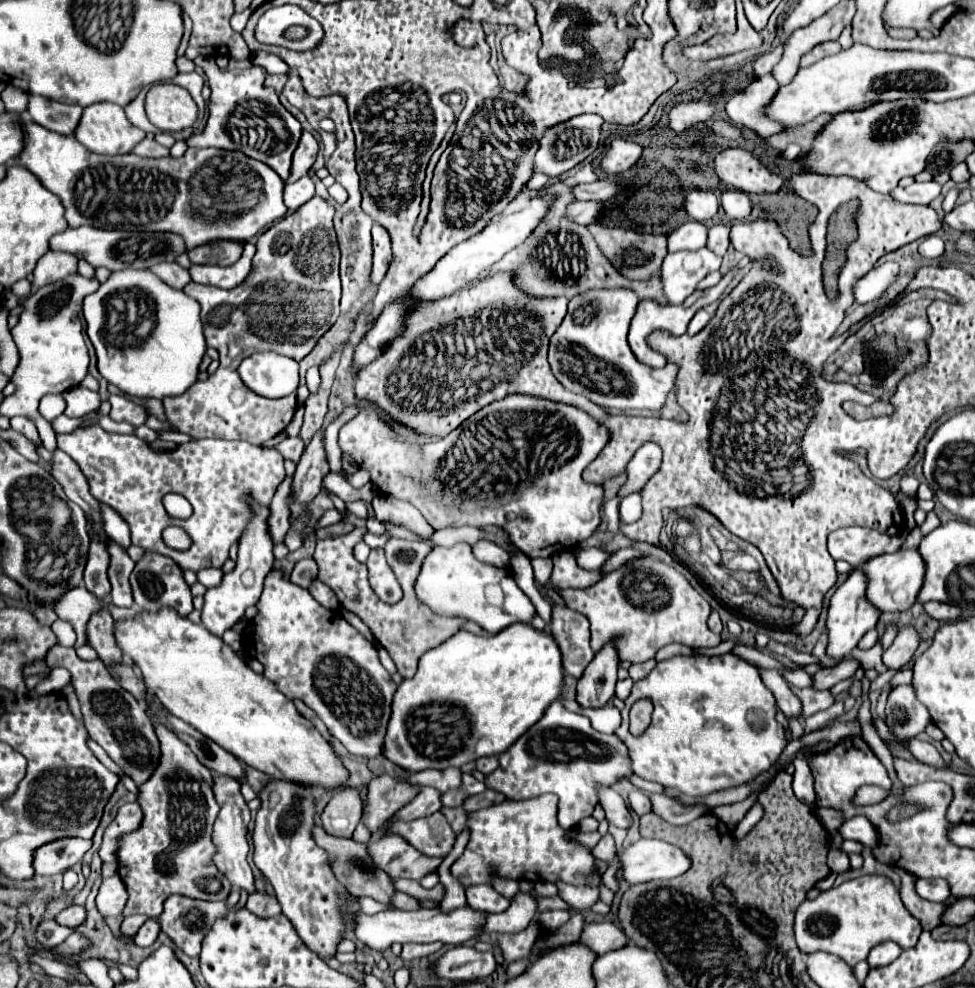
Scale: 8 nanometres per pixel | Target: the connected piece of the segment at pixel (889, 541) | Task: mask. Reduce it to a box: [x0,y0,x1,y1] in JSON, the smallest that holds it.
[828,526,908,566]

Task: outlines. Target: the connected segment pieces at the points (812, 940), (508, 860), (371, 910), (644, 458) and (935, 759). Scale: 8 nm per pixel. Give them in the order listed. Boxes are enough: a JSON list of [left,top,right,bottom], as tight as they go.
[[794,874,922,968],[450,794,600,888],[351,896,395,915],[616,444,662,498],[904,738,947,768]]

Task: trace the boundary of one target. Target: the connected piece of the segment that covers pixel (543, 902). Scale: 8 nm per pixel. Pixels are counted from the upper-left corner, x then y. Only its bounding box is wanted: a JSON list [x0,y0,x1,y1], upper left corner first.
[538,896,574,912]

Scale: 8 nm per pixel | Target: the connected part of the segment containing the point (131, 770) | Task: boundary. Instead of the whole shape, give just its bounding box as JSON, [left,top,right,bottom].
[46,646,160,786]

